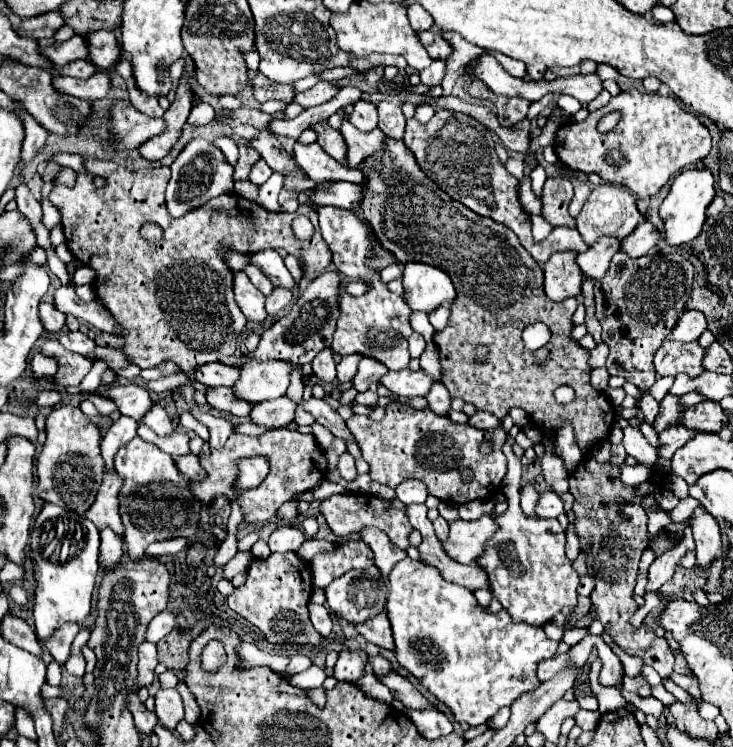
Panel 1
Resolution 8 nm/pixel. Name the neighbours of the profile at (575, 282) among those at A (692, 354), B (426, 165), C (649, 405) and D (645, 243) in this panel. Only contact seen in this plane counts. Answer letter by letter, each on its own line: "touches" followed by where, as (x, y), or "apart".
A: apart
B: touches (557, 251)
C: apart
D: apart

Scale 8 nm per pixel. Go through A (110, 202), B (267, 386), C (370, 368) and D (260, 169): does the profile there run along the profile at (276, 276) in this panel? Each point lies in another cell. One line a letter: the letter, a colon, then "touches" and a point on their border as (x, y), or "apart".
A: touches (262, 250)
B: apart
C: apart
D: apart

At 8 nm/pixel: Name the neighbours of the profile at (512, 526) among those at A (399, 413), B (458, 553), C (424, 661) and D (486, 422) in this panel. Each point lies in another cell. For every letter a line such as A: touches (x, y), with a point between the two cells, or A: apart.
A: touches (506, 465)
B: touches (488, 539)
C: touches (520, 621)
D: apart

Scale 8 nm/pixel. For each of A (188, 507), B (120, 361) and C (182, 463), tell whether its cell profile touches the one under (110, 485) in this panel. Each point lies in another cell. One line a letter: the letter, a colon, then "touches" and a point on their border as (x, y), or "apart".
A: touches (119, 498)
B: apart
C: apart

